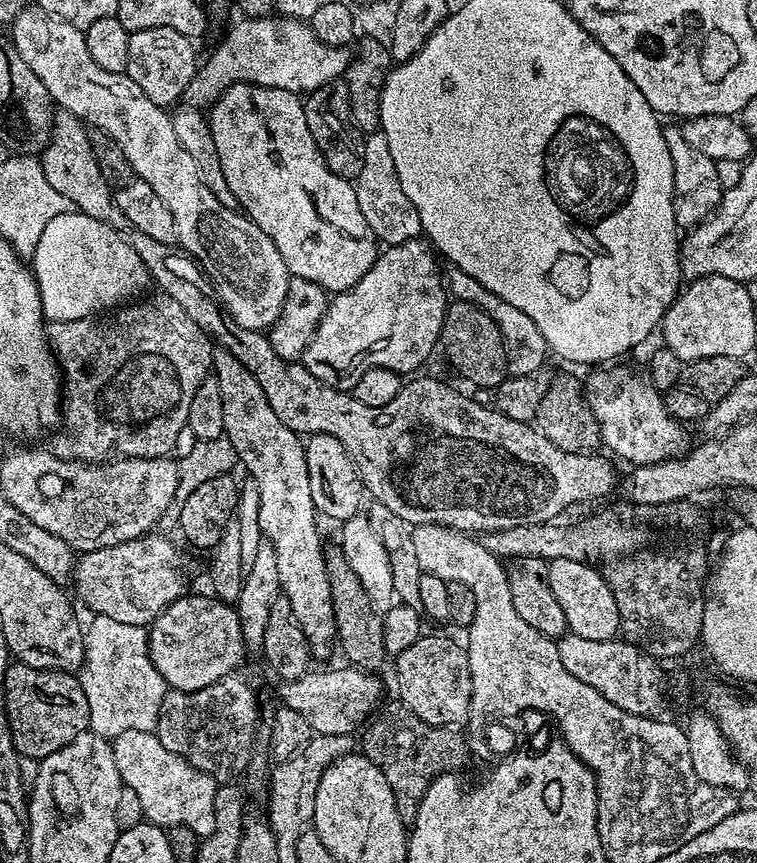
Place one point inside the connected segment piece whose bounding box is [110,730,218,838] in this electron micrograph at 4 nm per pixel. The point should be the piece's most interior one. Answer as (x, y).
(173, 793)

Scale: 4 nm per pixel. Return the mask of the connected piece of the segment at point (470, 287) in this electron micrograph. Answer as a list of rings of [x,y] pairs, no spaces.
[[[445,267],[442,275],[447,291],[455,299],[465,300],[474,306],[478,306],[484,312],[488,312],[490,318],[498,326],[504,343],[504,353],[508,363],[508,376],[537,375],[541,371],[539,368],[543,366],[544,359],[550,356],[550,349],[546,338],[542,338],[542,334],[538,331],[538,326],[534,326],[534,321],[530,319],[530,314],[525,314],[522,310],[510,306],[510,302],[502,302],[502,298],[498,298],[498,294],[486,290],[486,286],[482,286],[482,282],[470,278],[470,274],[466,274],[461,268]]]

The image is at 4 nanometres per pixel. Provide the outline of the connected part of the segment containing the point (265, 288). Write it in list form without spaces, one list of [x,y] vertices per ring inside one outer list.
[[[26,6],[12,19],[10,28],[12,28],[13,44],[11,44],[11,47],[14,49],[14,52],[14,47],[16,47],[17,53],[15,52],[15,55],[18,57],[18,60],[18,55],[20,55],[21,60],[19,60],[19,63],[23,65],[23,67],[29,68],[29,70],[36,75],[38,82],[42,82],[45,93],[47,93],[49,97],[52,95],[52,97],[50,97],[51,103],[55,105],[57,109],[74,114],[79,120],[83,120],[88,128],[97,128],[106,134],[110,134],[110,138],[114,138],[114,142],[118,142],[118,146],[122,146],[122,154],[126,154],[126,162],[130,162],[133,173],[135,173],[139,179],[145,180],[150,186],[154,186],[154,194],[158,194],[158,198],[162,198],[162,202],[170,209],[170,214],[174,218],[176,244],[204,269],[204,275],[212,281],[216,289],[216,295],[219,296],[221,304],[227,308],[228,313],[238,322],[242,322],[242,326],[246,326],[247,328],[257,330],[267,330],[271,328],[273,322],[279,318],[282,306],[288,297],[288,278],[290,273],[286,262],[282,262],[282,254],[278,254],[278,246],[274,246],[274,242],[270,242],[270,238],[266,238],[266,234],[262,234],[262,230],[259,226],[252,220],[249,220],[248,217],[244,215],[243,211],[222,206],[222,202],[218,202],[218,198],[214,198],[214,194],[210,194],[206,182],[202,182],[202,178],[198,174],[198,166],[194,166],[194,158],[190,158],[190,154],[186,154],[186,150],[182,150],[182,142],[178,142],[178,137],[174,134],[171,115],[169,115],[161,105],[150,102],[150,98],[146,98],[146,94],[142,94],[141,88],[138,87],[138,82],[131,80],[125,73],[102,70],[102,66],[98,66],[98,62],[94,62],[94,58],[90,58],[90,50],[86,50],[86,38],[84,37],[83,31],[73,26],[70,22],[60,20],[41,8]]]

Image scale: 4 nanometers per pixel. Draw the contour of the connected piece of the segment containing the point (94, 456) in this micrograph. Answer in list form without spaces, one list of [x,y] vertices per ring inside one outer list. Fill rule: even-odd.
[[[163,294],[155,295],[149,300],[141,299],[139,302],[129,303],[119,310],[112,310],[107,314],[78,318],[74,322],[52,322],[47,325],[48,347],[52,349],[52,355],[56,357],[56,363],[62,373],[63,380],[62,424],[63,427],[68,427],[68,433],[61,438],[60,444],[64,447],[62,452],[65,457],[81,462],[104,462],[115,456],[149,460],[150,458],[169,455],[173,451],[171,448],[179,442],[180,435],[185,435],[194,390],[198,390],[198,386],[202,386],[204,379],[212,372],[214,344],[209,336],[194,322],[194,318],[190,318],[190,314],[186,314],[186,310],[182,310],[182,306],[178,306],[178,302],[174,302],[174,298]]]

